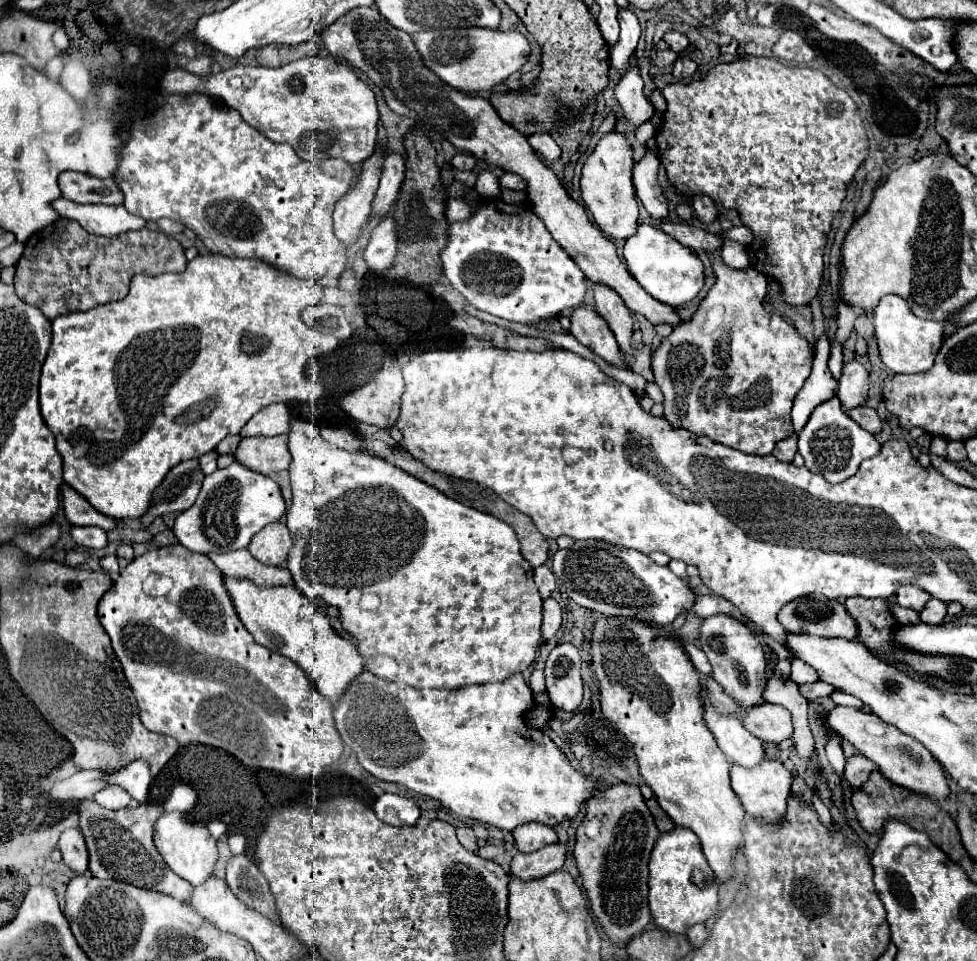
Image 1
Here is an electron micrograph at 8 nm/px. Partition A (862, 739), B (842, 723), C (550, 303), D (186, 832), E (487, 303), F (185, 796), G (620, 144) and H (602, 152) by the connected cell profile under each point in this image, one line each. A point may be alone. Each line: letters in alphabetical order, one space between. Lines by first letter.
A B
C E
D
F
G H

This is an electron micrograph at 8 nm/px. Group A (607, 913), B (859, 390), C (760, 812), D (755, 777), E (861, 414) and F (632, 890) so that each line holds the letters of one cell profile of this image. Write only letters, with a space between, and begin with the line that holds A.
A F
B
C D
E

